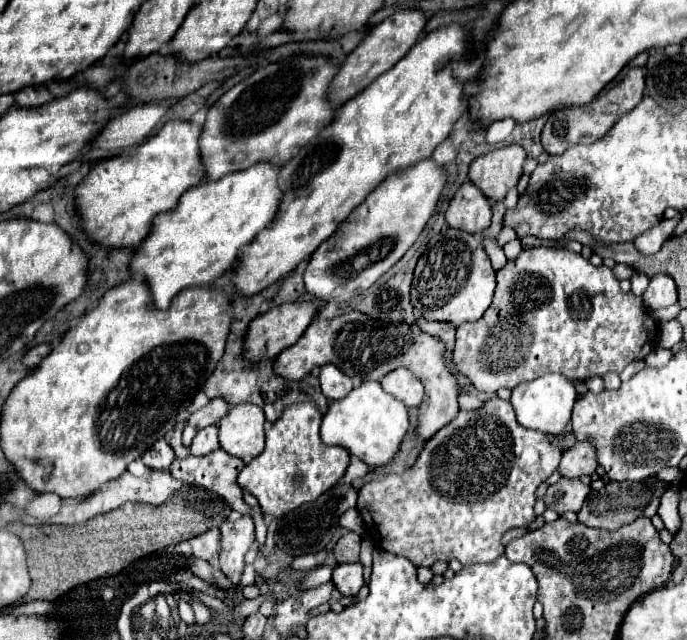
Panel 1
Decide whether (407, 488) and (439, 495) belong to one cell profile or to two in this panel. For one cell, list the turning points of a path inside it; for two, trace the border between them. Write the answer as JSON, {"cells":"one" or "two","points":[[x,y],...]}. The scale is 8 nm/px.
{"cells":"one","points":[[419,494],[425,502]]}

